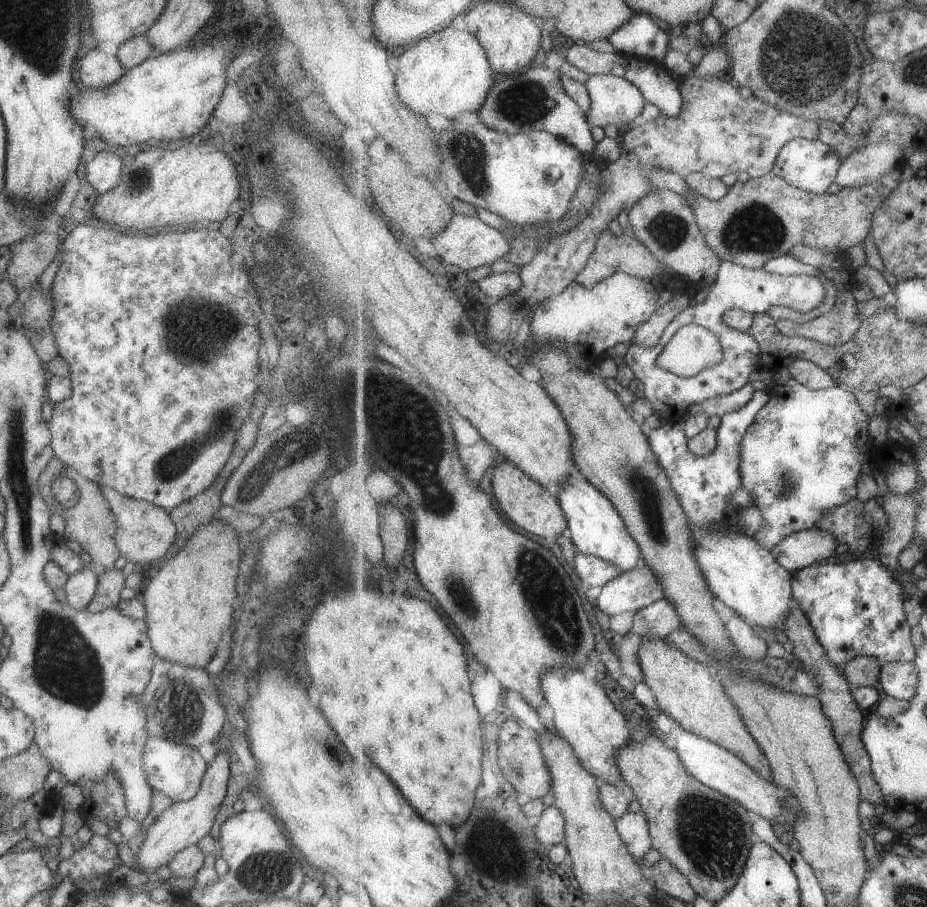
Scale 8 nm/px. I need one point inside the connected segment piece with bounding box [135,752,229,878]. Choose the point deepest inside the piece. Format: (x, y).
(184, 823)

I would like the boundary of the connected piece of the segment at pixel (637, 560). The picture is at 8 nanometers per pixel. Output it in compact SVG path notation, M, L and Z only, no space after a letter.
M572 477L559 485L559 502L568 521L572 543L580 553L601 558L618 567L621 574L643 565L642 551L628 530L622 515L605 494L585 478Z

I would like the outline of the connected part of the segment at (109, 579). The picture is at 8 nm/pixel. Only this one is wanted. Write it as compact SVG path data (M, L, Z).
M112 569L97 575L96 592L86 610L95 614L109 608L116 608L121 601L120 593L124 587L122 570Z

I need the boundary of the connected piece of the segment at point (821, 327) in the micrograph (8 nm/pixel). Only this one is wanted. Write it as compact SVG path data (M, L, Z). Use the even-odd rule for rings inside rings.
M840 288L834 310L807 323L777 321L778 330L787 337L804 337L829 346L850 342L862 326L862 314L854 290Z

